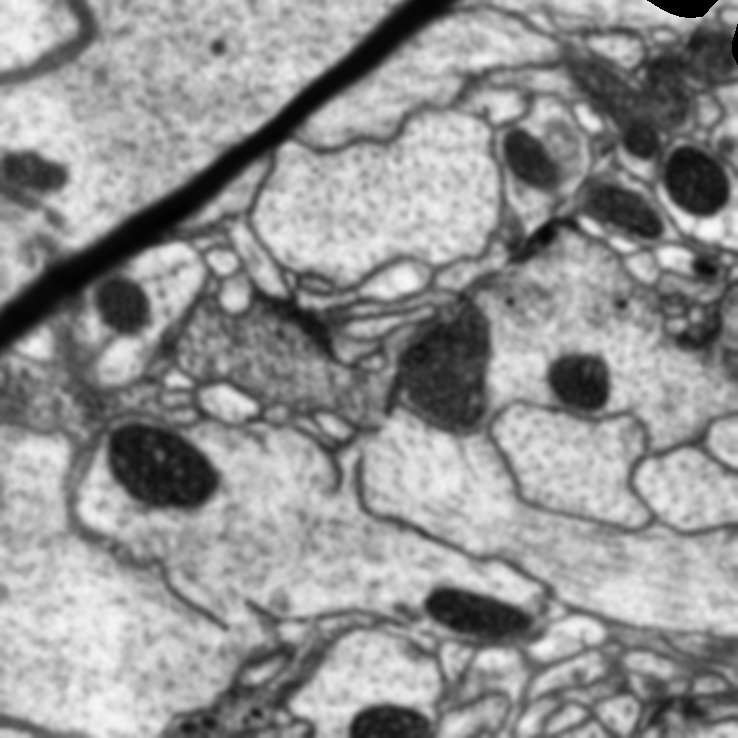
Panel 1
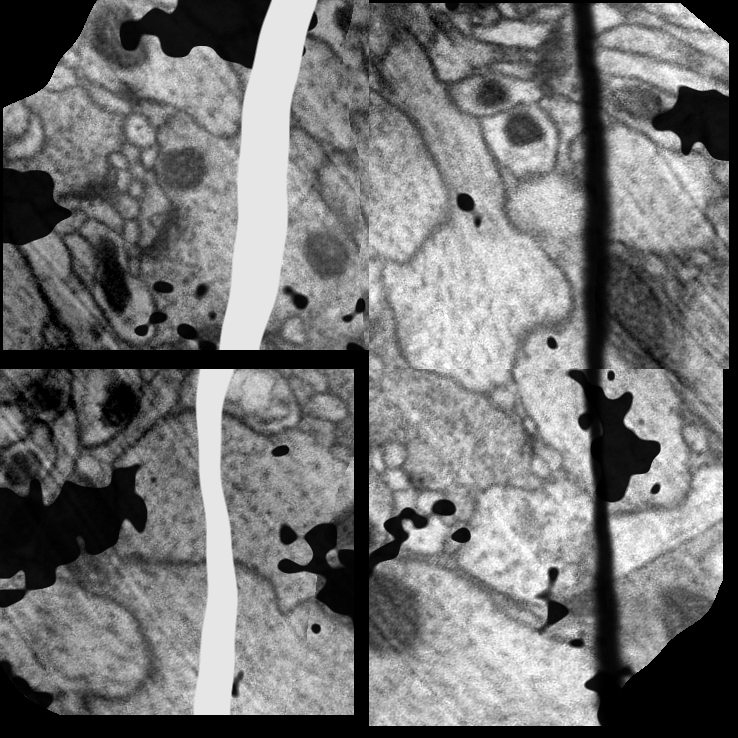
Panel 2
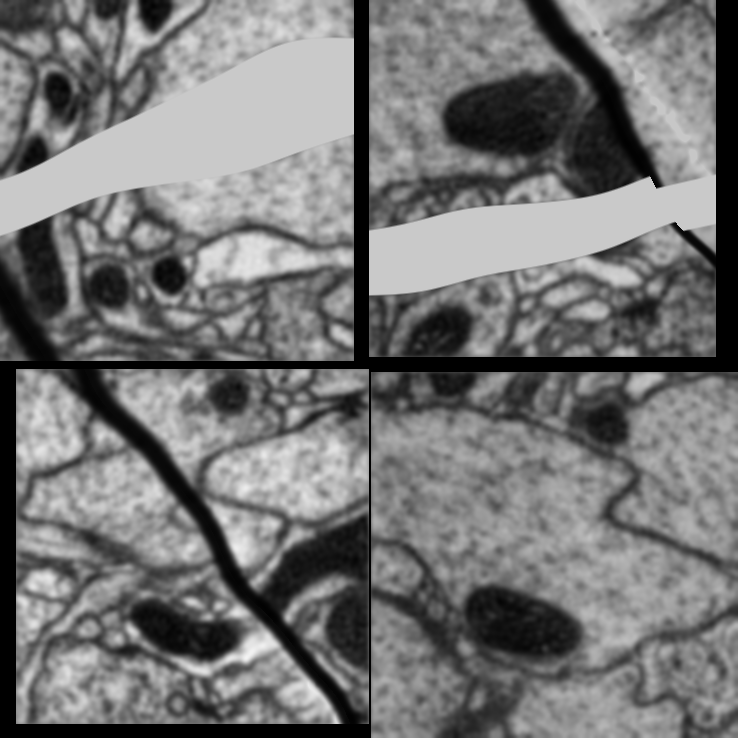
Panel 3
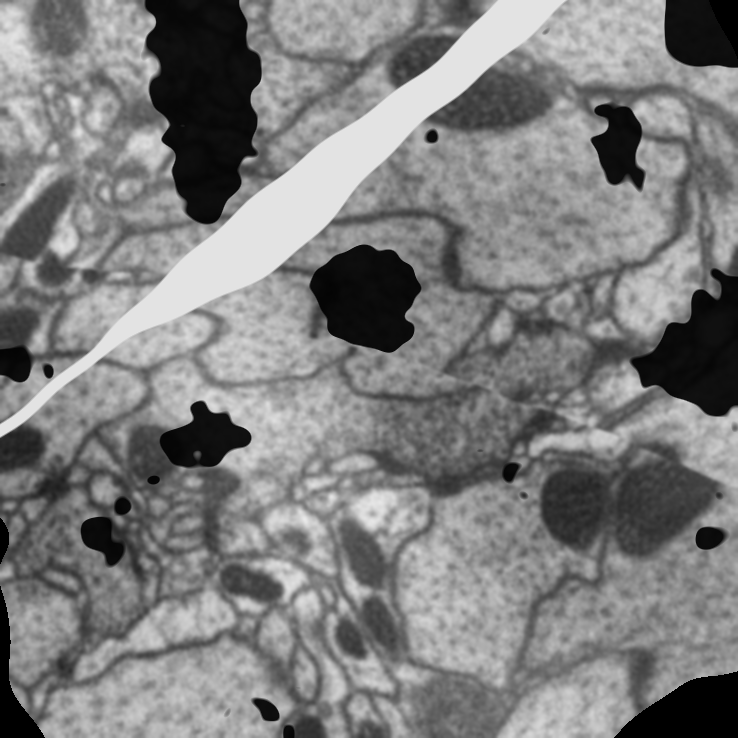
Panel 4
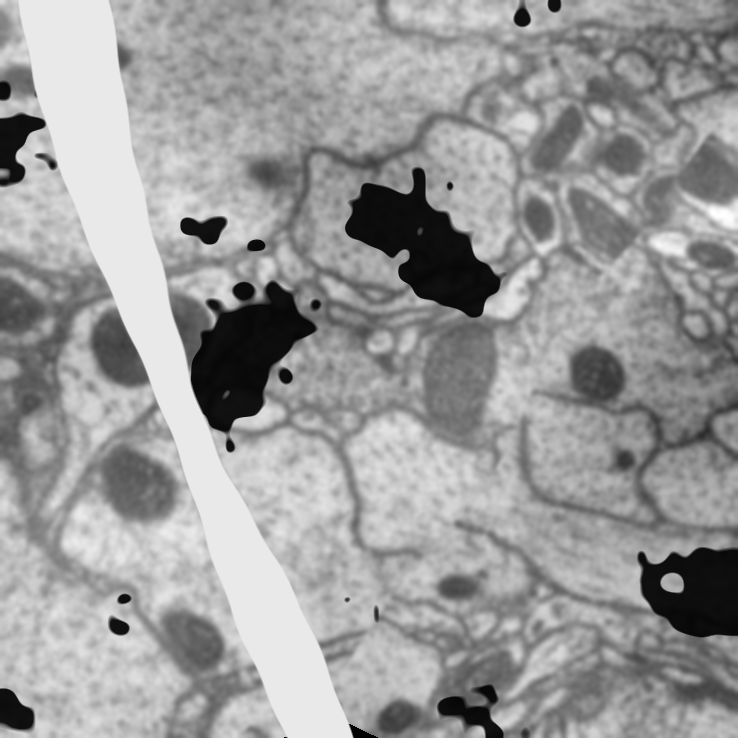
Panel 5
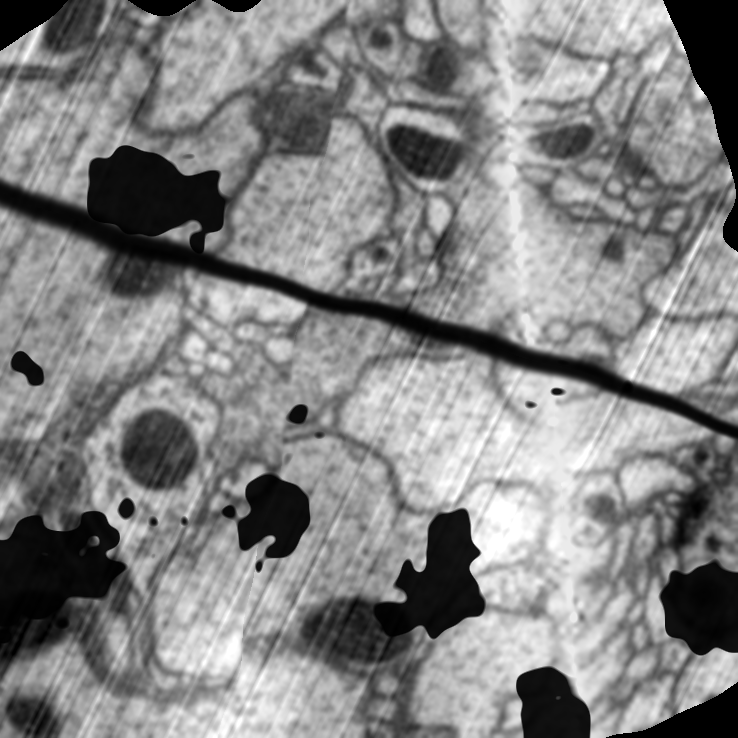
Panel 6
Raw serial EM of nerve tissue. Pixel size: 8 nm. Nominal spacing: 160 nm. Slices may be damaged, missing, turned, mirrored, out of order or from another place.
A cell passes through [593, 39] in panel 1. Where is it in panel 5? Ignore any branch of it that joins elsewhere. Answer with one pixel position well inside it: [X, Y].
[638, 73]

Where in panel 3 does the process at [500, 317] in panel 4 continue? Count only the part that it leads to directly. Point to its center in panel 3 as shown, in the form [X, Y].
[641, 379]

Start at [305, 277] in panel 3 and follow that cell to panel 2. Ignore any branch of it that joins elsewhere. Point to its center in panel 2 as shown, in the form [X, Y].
[79, 135]

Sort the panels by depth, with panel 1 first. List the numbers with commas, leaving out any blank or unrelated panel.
1, 5, 6, 2, 4, 3

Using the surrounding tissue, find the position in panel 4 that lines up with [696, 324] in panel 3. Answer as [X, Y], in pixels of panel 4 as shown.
[470, 433]

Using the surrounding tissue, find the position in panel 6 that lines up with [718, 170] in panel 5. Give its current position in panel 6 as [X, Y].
[557, 47]

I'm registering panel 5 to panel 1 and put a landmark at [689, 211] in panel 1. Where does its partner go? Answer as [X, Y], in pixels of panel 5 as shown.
[720, 204]

